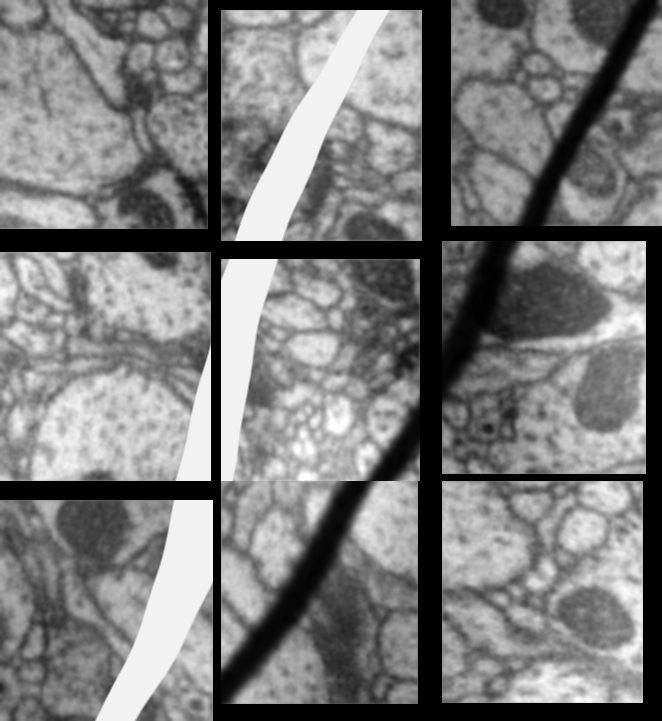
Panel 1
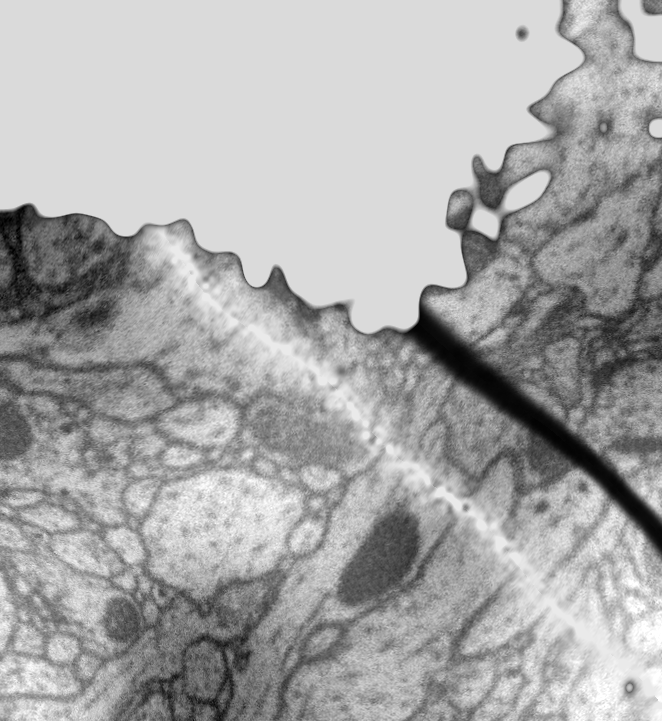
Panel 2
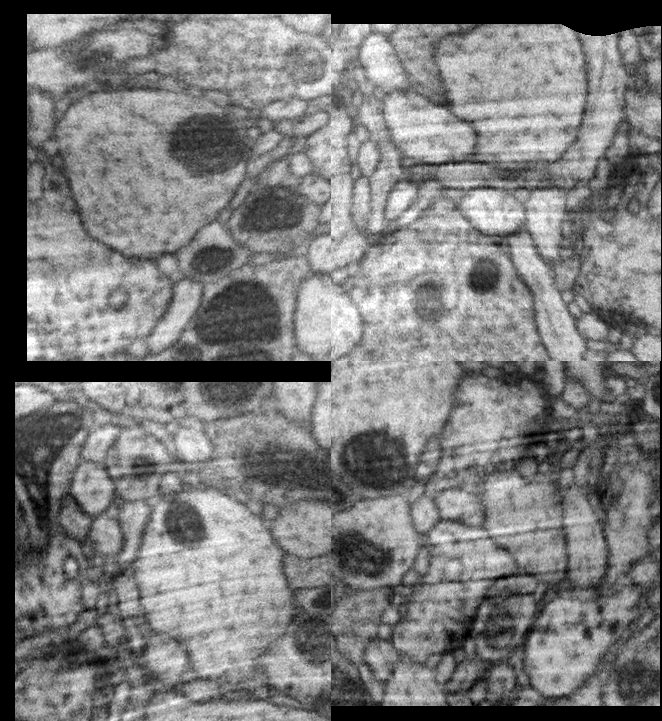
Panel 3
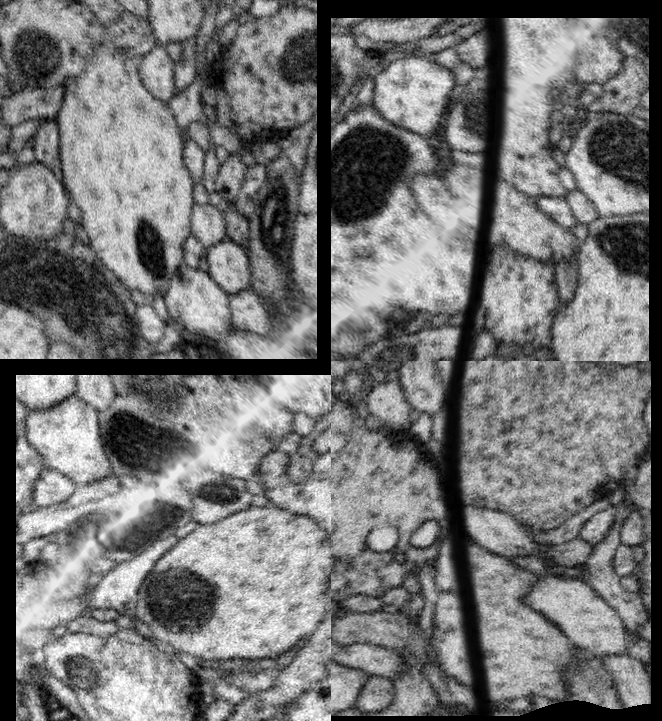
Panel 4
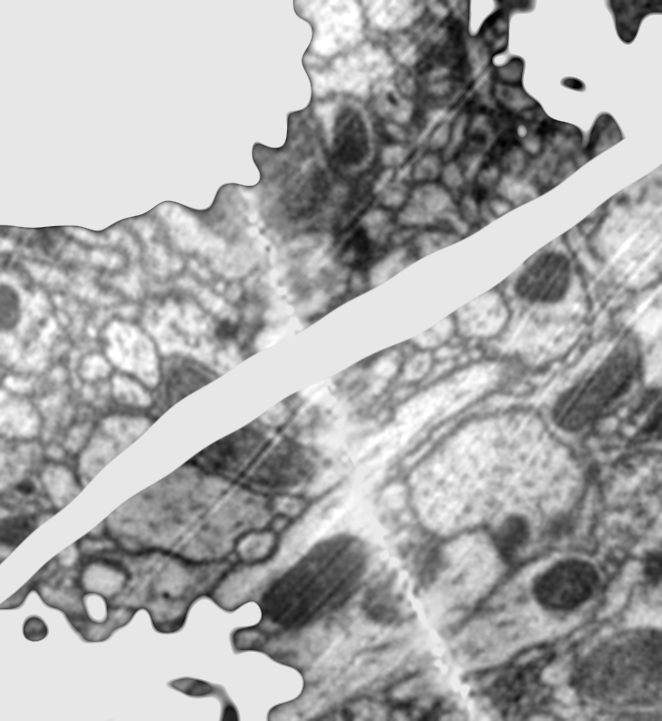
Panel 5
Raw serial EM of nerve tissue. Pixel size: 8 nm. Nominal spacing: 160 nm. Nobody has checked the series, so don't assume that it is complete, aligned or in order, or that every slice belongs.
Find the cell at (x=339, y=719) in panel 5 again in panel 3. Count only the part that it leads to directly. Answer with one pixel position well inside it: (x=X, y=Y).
(x=328, y=254)

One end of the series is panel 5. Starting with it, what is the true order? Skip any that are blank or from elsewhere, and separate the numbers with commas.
5, 2, 1, 4, 3

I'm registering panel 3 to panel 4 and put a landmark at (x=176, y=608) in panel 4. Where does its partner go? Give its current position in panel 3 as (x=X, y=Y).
(x=200, y=139)

